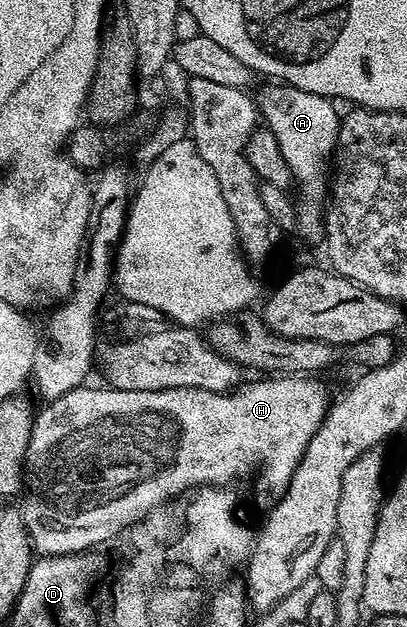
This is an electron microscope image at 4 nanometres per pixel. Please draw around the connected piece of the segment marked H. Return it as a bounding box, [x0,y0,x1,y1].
[22,376,330,558]

